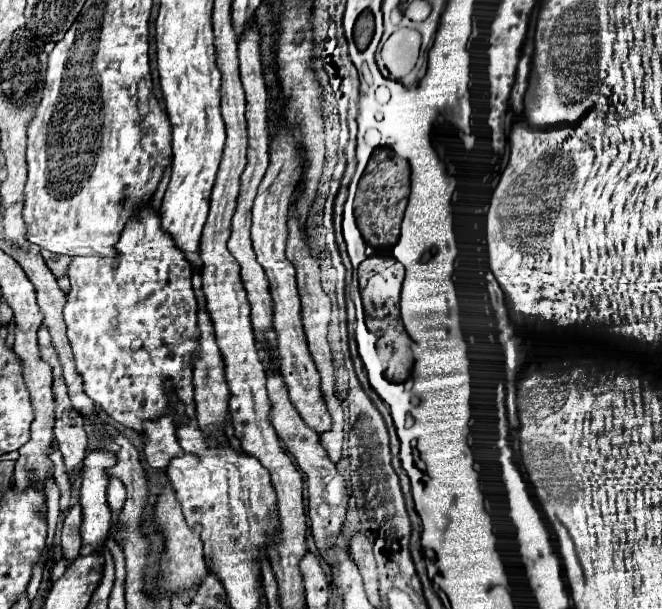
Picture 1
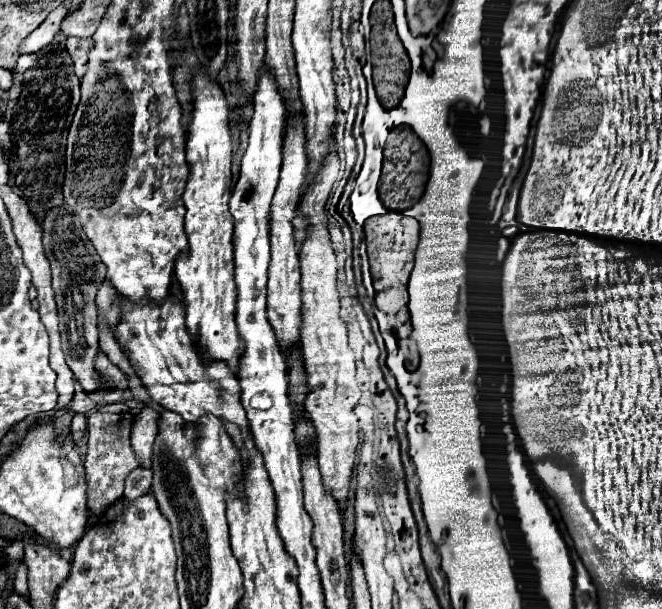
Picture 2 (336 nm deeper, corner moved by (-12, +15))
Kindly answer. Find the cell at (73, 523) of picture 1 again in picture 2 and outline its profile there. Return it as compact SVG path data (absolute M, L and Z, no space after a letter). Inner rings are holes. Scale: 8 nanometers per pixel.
M92 412L88 416L88 452L84 458L84 470L86 470L86 482L88 482L88 508L94 514L104 512L110 504L122 498L124 490L124 478L138 468L138 458L132 452L130 446L130 428L134 422L134 414L100 414Z

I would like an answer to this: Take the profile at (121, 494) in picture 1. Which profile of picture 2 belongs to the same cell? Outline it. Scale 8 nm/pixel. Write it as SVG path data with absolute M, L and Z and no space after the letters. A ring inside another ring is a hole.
M146 468L132 470L124 482L124 498L136 500L136 498L148 494L150 484L152 484L152 472L150 470L146 470Z

